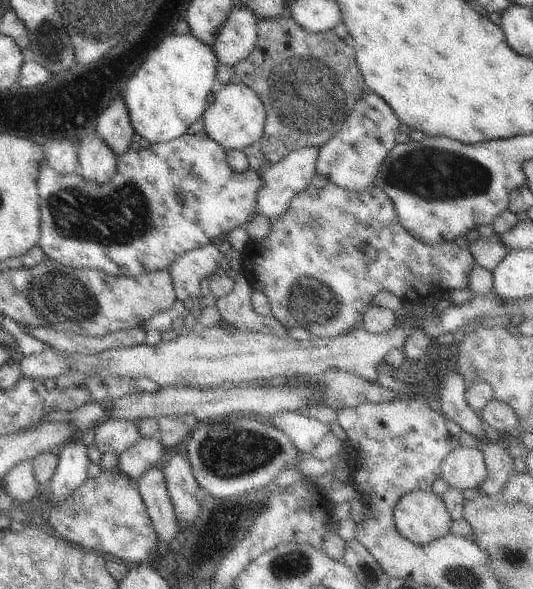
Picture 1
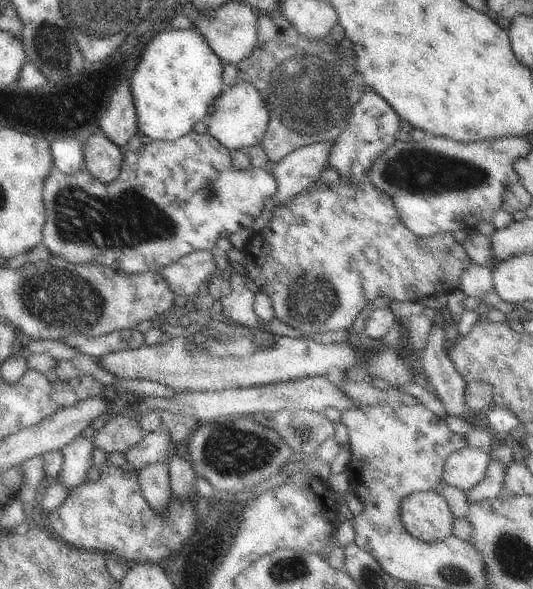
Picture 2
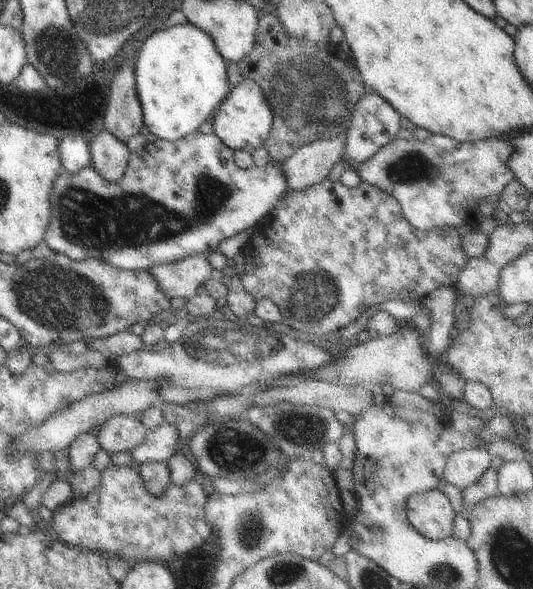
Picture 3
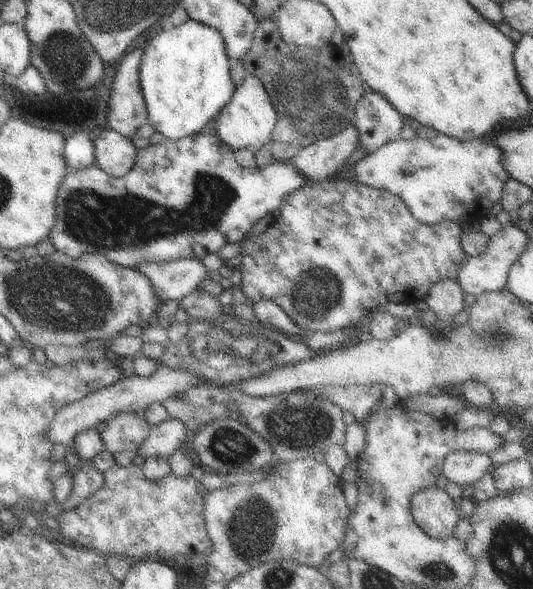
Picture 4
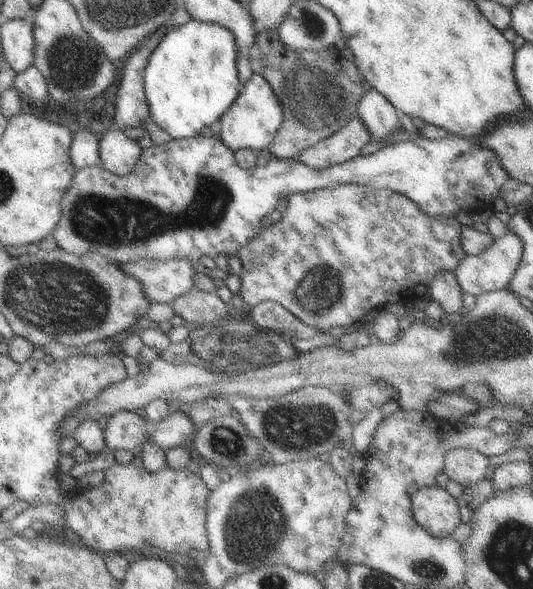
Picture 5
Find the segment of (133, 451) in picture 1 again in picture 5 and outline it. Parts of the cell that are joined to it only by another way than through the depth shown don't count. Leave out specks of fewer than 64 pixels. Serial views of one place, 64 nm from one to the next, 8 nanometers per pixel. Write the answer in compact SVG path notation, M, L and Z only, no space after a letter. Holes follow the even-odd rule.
M172 412L171 416L164 418L158 423L154 430L147 437L156 446L160 446L165 453L178 446L189 446L194 435L194 426L188 414L184 412Z

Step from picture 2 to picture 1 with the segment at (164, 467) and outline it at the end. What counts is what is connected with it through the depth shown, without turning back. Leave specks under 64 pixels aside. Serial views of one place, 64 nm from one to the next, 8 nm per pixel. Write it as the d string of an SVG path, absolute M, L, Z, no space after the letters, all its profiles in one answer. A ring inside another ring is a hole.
M164 467L149 468L138 479L139 493L146 505L159 539L169 544L177 538L179 526L177 514L170 498Z

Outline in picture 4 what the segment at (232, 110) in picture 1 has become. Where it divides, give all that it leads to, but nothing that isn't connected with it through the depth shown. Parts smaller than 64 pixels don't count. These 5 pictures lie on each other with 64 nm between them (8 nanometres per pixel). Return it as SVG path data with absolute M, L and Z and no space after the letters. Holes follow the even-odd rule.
M256 76L245 77L244 82L234 90L228 104L222 108L215 121L217 136L235 152L241 149L255 154L270 143L272 132L278 121L275 105L264 86Z

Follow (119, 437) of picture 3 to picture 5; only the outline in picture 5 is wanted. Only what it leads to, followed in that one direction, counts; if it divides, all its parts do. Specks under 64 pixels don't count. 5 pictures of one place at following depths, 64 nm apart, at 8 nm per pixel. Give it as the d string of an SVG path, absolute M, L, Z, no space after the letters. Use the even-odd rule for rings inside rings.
M116 412L103 430L105 448L111 453L136 454L149 436L148 427L148 421L134 412Z

